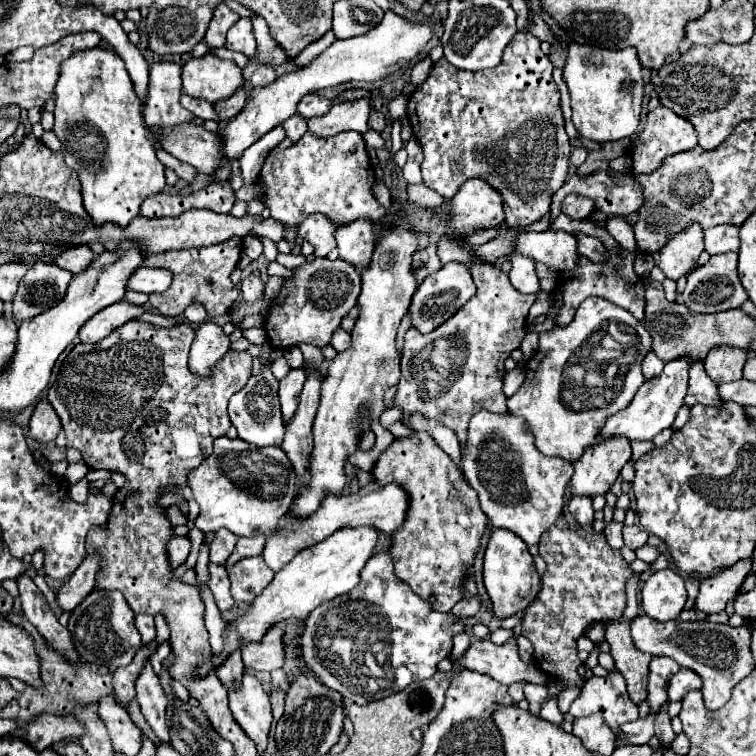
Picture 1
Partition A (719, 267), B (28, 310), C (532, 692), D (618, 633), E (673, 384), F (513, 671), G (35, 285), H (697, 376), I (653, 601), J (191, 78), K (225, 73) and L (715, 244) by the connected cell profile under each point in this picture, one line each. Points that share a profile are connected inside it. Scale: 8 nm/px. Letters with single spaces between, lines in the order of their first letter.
A
B G
C
D
E
F
H
I
J K
L

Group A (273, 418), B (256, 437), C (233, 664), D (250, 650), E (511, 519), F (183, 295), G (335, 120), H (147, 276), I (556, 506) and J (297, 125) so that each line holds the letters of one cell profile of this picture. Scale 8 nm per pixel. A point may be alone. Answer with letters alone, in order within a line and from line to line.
A B
C
D
E I
F
G
H
J

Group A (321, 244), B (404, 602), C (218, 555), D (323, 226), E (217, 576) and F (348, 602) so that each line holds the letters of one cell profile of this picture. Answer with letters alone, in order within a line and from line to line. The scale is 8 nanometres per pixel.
A D
B F
C
E

